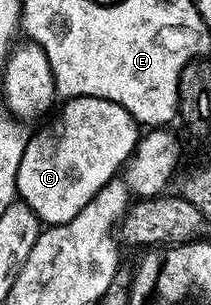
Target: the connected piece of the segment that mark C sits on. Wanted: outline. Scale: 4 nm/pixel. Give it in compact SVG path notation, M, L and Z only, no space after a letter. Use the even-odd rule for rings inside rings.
M71 97L64 104L61 121L30 136L19 163L16 196L46 226L75 219L90 199L118 176L139 140L139 123L119 103L98 97Z

